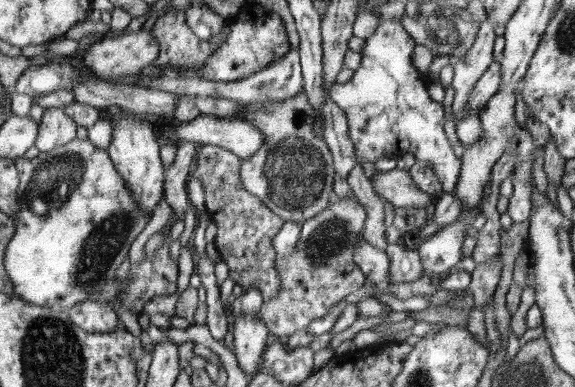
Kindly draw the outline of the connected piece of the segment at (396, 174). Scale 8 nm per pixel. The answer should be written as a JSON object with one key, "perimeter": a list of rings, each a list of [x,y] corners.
{"perimeter":[[[393,169],[392,171],[375,171],[371,179],[374,190],[394,207],[429,208],[430,202],[436,202],[438,196],[421,191],[408,171]]]}

